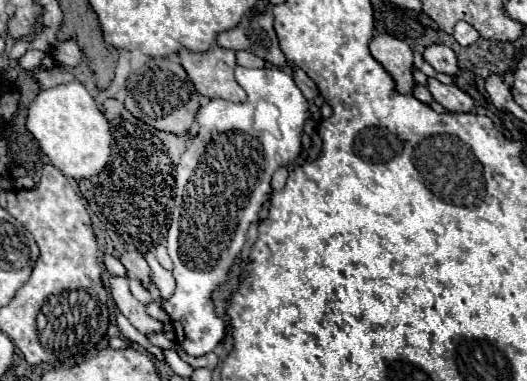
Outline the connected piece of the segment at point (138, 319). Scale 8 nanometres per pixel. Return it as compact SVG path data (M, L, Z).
M111 276L109 282L111 282L111 292L113 292L113 298L115 298L115 304L119 306L119 310L123 312L123 316L139 332L145 332L149 336L149 334L157 334L157 332L163 330L163 324L159 320L151 318L145 312L145 306L133 298L133 294L129 292L129 280L127 278Z

